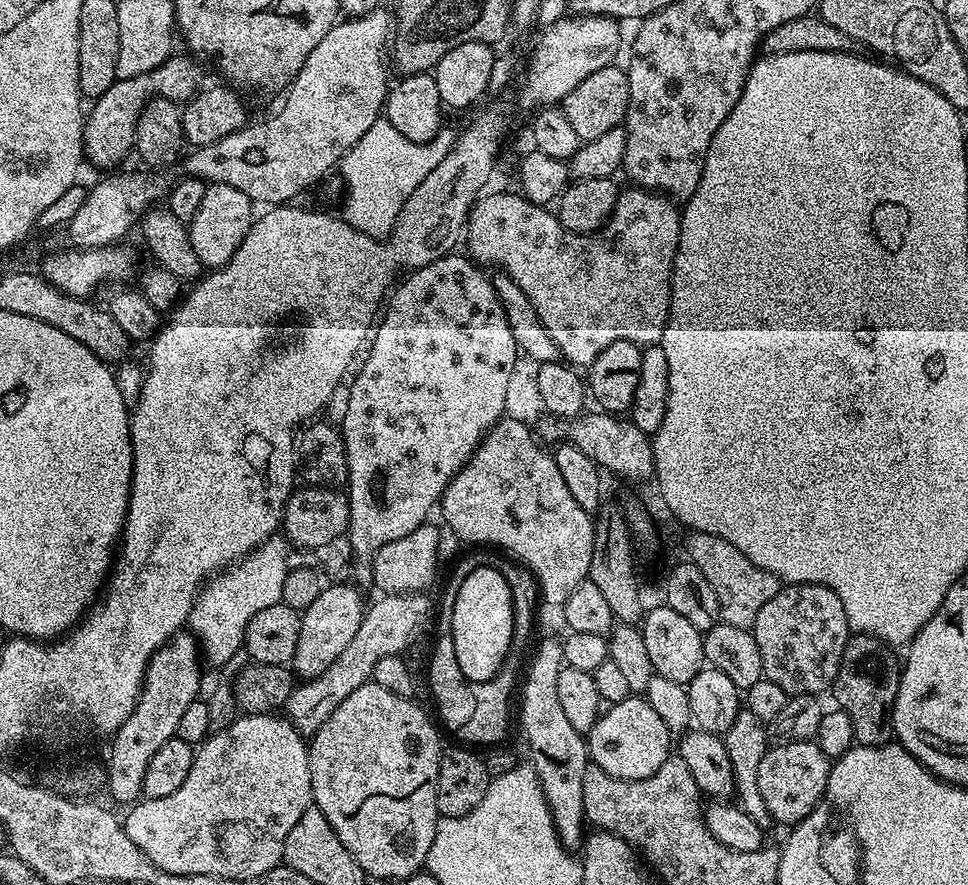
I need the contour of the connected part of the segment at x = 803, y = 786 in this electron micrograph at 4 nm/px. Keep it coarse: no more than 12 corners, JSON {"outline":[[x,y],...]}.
{"outline":[[812,740],[769,747],[758,787],[771,819],[804,821],[833,761]]}

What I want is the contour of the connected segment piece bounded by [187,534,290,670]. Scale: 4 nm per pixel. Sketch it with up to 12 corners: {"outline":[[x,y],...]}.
{"outline":[[271,536],[196,595],[187,627],[223,668],[282,601],[290,545]]}

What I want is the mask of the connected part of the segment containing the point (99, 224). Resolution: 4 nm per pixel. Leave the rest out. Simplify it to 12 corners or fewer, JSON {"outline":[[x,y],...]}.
{"outline":[[152,170],[108,174],[66,225],[74,248],[123,241],[170,187]]}

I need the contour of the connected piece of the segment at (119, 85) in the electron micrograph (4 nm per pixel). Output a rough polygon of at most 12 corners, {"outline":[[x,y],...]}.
{"outline":[[171,55],[117,79],[84,117],[89,165],[130,156],[153,96],[179,101],[205,83],[201,61]]}

